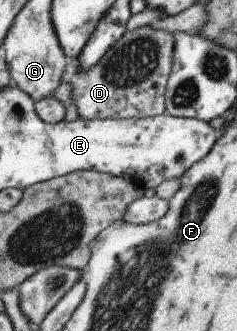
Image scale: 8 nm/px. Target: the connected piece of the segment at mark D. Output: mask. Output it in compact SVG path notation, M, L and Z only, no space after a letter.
M151 24L124 32L103 57L85 72L76 74L71 82L71 97L75 101L79 118L86 120L141 119L165 113L164 91L172 64L175 35L165 30L156 30Z

